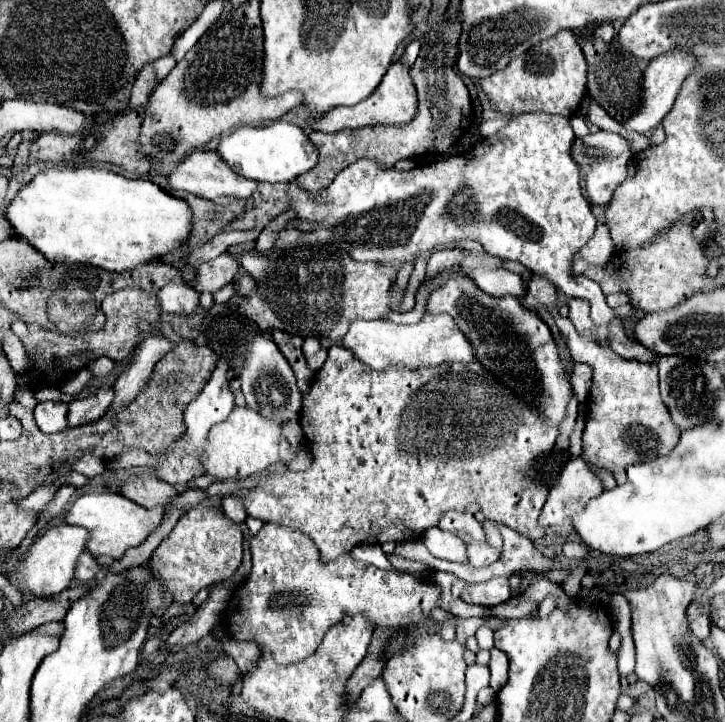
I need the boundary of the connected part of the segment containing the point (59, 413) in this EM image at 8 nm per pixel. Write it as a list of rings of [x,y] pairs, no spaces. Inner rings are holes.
[[[39,402],[35,406],[35,422],[43,434],[61,432],[67,428],[67,404],[53,404],[53,402]]]

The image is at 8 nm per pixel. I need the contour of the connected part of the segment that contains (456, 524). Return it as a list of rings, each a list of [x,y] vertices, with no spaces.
[[[457,510],[443,512],[439,518],[439,528],[459,536],[467,544],[473,540],[485,540],[485,532],[481,524],[469,512],[457,512]]]

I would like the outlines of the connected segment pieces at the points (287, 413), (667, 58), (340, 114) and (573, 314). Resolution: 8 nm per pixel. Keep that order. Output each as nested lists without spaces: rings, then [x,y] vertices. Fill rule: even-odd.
[[[257,334],[245,344],[245,356],[243,366],[237,370],[237,378],[241,382],[241,392],[247,398],[247,406],[257,410],[259,414],[265,414],[267,418],[273,418],[277,422],[297,420],[301,412],[301,390],[297,386],[297,378],[289,366],[289,362],[283,358],[281,350],[273,342],[269,334]]]
[[[675,48],[675,50],[667,52],[667,54],[661,54],[661,56],[653,58],[647,64],[647,68],[645,68],[645,80],[643,80],[643,86],[645,86],[645,102],[641,104],[639,114],[635,114],[623,126],[629,128],[629,130],[635,130],[635,132],[641,132],[641,134],[645,134],[649,130],[655,130],[661,124],[661,120],[671,112],[671,108],[673,108],[673,104],[675,104],[675,100],[679,96],[679,90],[681,90],[685,78],[691,72],[695,72],[697,66],[699,66],[697,58],[693,56],[693,52],[689,52],[685,48]]]
[[[395,62],[389,66],[385,78],[381,80],[381,84],[375,88],[375,92],[361,100],[355,106],[335,106],[331,108],[327,114],[321,114],[321,118],[309,120],[309,126],[317,132],[325,132],[325,134],[333,134],[345,128],[363,128],[363,126],[373,126],[373,124],[407,124],[417,110],[417,94],[413,90],[413,82],[409,76],[409,68],[403,66],[401,62]]]
[[[581,298],[569,300],[569,320],[575,324],[579,334],[585,334],[589,338],[593,336],[593,322],[589,318],[589,302],[587,300],[581,300]]]

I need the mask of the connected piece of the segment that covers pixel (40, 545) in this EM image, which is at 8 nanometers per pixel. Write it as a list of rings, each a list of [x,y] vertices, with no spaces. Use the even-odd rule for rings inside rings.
[[[59,524],[47,528],[29,548],[21,572],[17,574],[17,588],[33,598],[51,598],[63,590],[69,588],[73,572],[75,572],[75,562],[79,554],[85,550],[89,534],[81,526],[69,526],[69,524]]]

